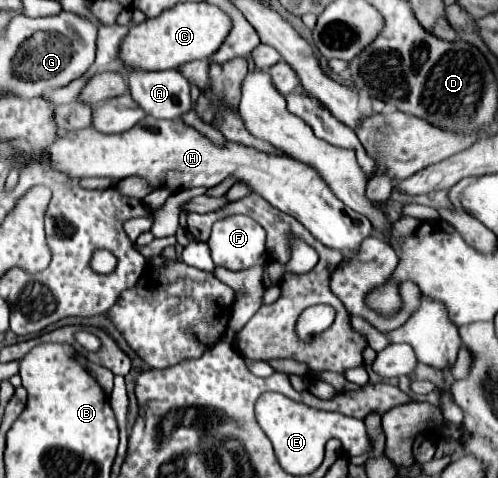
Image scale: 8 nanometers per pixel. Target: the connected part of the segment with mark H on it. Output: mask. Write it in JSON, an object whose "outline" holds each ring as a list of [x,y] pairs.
{"outline":[[[145,116],[137,126],[133,126],[133,130],[121,134],[103,134],[93,128],[69,132],[49,146],[49,156],[53,158],[53,166],[69,176],[107,176],[123,180],[137,174],[147,178],[151,186],[169,186],[173,192],[195,186],[213,188],[233,174],[241,182],[247,182],[249,188],[269,204],[297,218],[321,244],[339,250],[345,262],[351,262],[359,252],[361,242],[373,234],[371,222],[341,204],[311,166],[287,156],[267,156],[255,148],[235,142],[227,142],[225,148],[217,148],[181,120],[157,120]]]}

